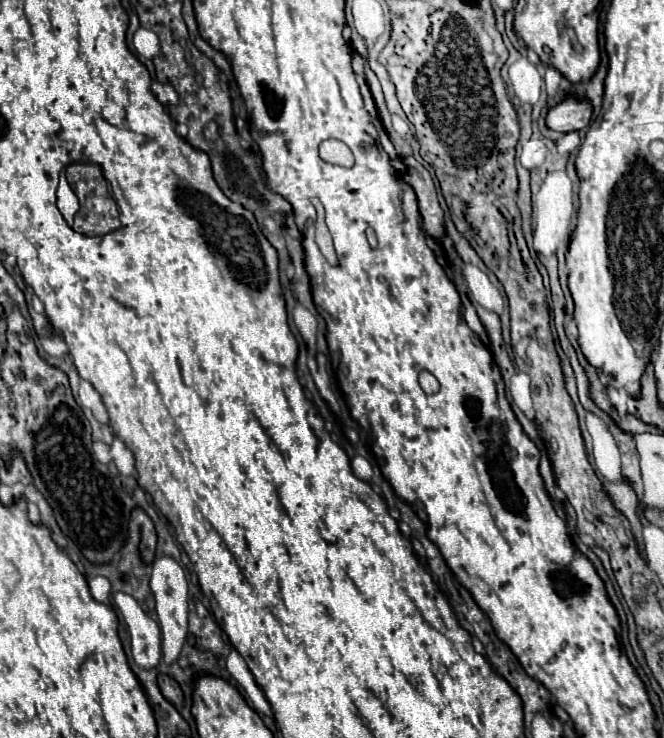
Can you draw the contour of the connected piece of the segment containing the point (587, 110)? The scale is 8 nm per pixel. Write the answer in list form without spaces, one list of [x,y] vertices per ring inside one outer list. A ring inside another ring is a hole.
[[[566,97],[564,101],[560,101],[558,105],[554,105],[548,111],[546,117],[546,125],[554,131],[580,131],[584,127],[588,127],[592,117],[592,105],[588,99],[572,99]]]

